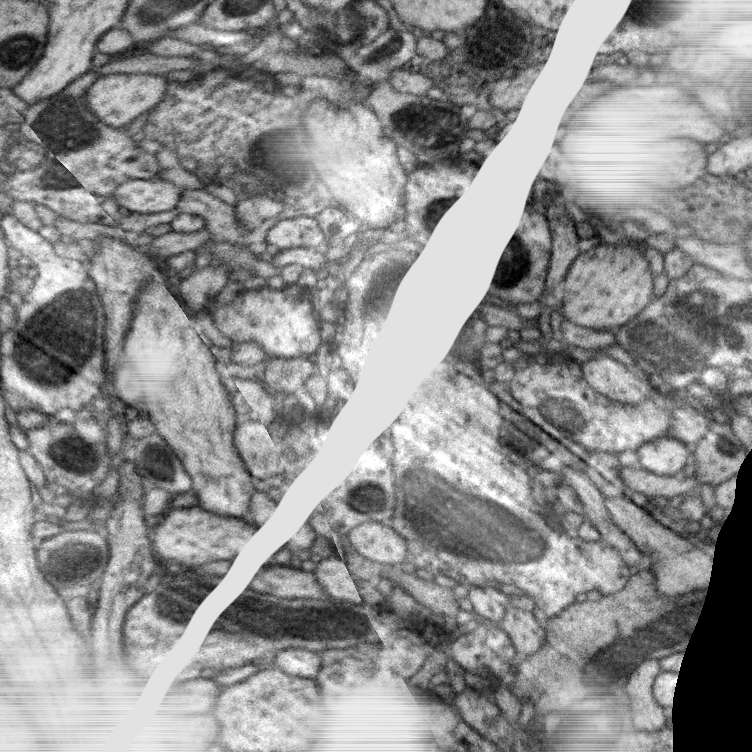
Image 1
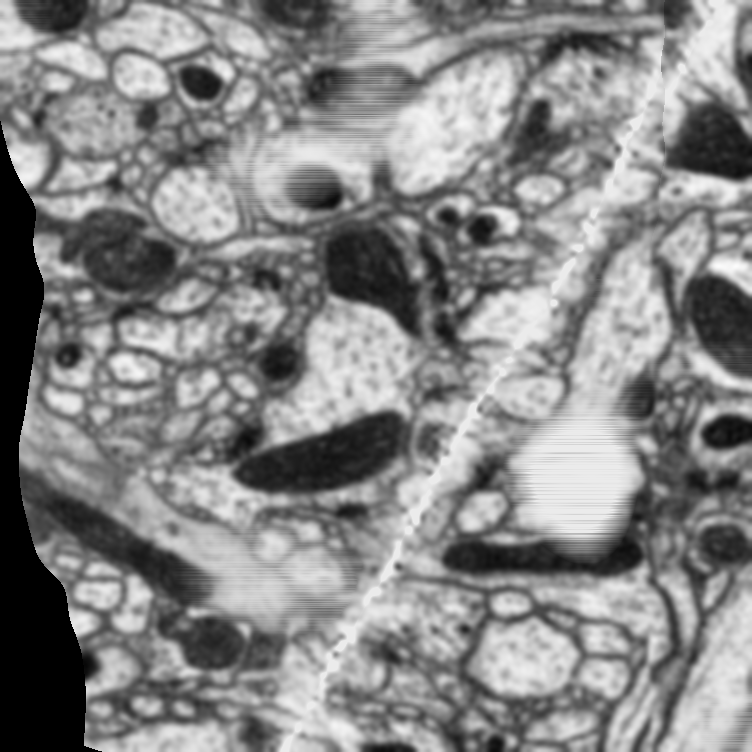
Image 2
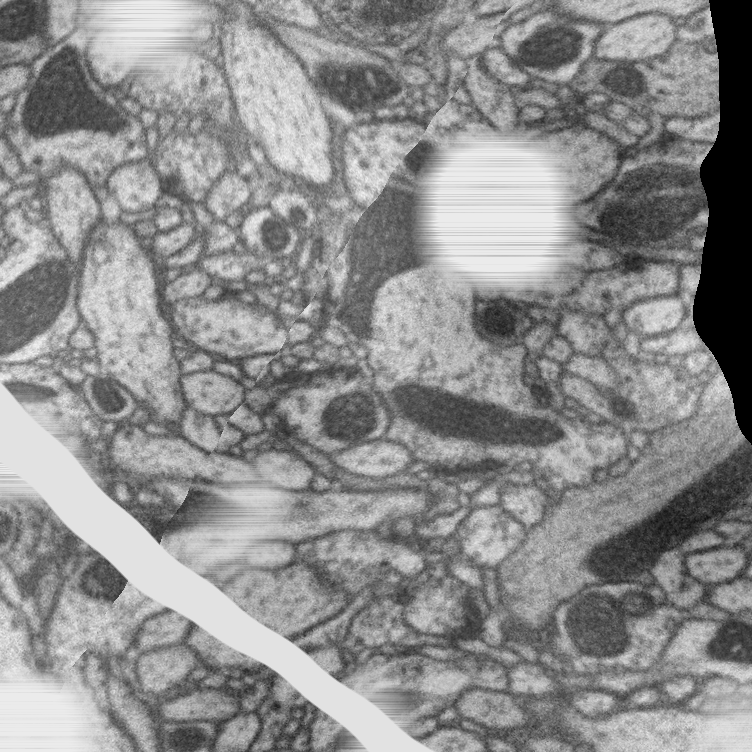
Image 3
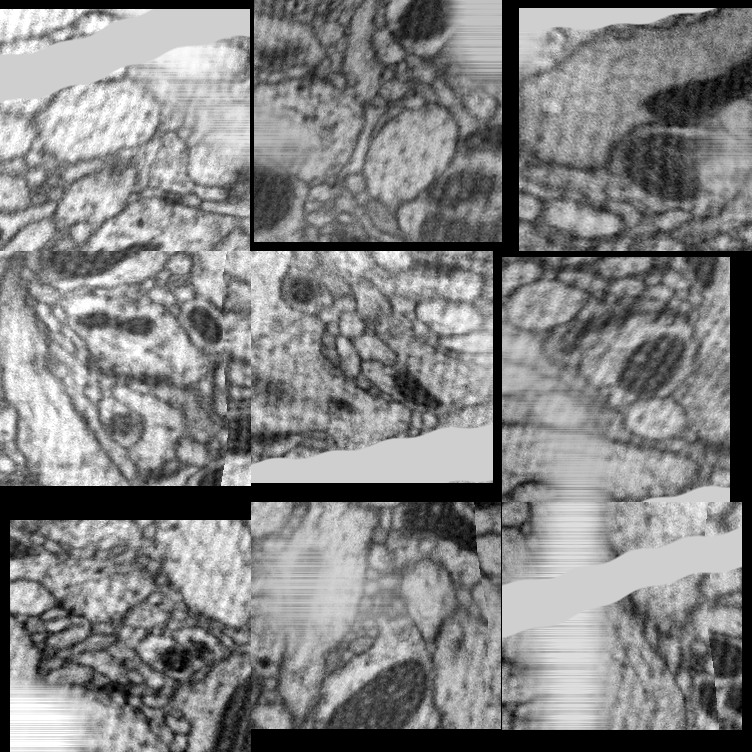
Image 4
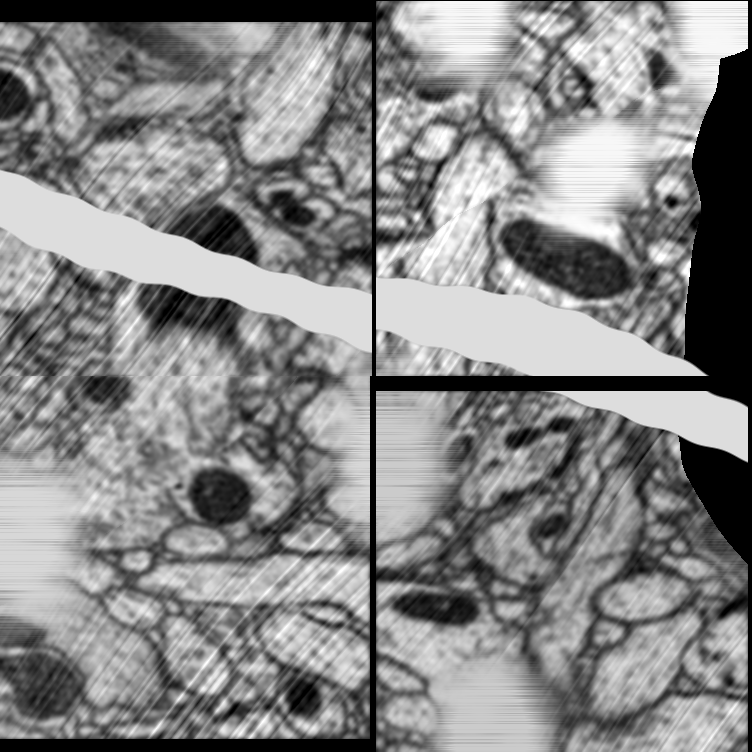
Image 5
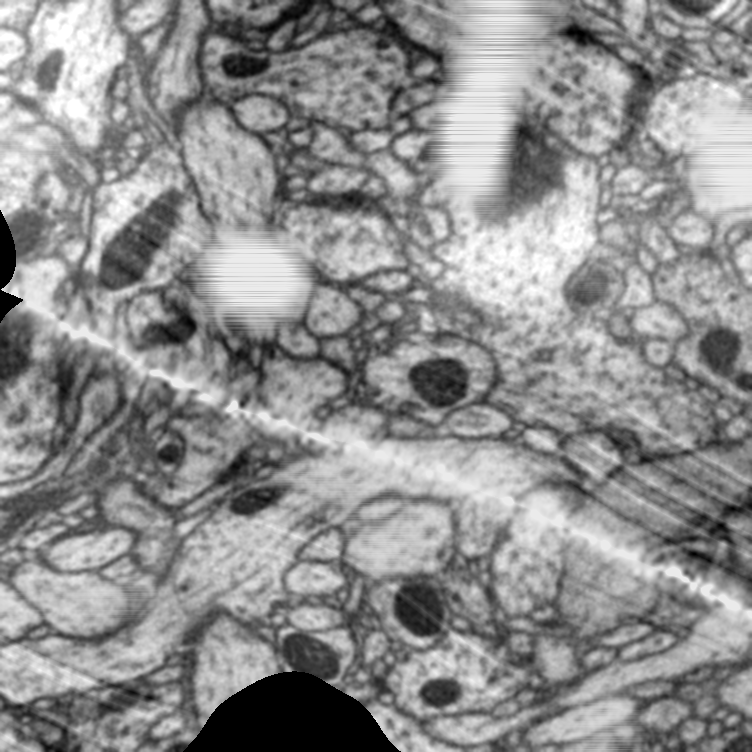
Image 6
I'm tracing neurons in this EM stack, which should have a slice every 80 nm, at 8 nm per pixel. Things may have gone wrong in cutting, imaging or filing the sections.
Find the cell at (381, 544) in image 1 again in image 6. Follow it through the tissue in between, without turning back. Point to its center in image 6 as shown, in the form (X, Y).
(475, 421)

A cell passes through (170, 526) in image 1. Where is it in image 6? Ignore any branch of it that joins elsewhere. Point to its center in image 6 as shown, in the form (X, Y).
(307, 387)

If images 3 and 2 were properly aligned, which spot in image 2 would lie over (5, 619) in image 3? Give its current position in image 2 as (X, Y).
(722, 614)

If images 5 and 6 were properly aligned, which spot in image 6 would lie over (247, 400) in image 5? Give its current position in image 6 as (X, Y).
(449, 325)

